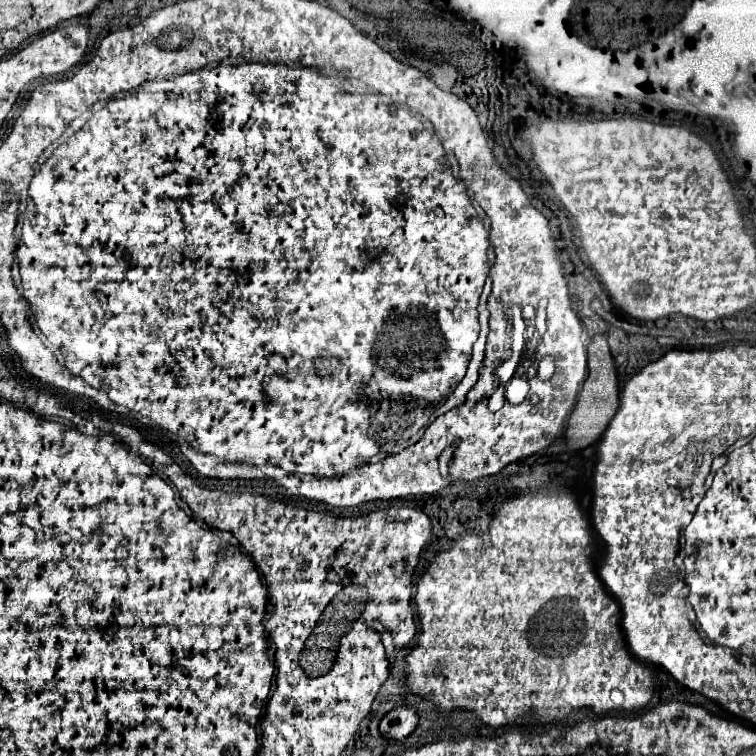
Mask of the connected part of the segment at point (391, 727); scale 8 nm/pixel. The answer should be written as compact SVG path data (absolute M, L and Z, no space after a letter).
M396 705L380 721L380 731L384 737L390 737L390 739L404 739L414 731L414 727L418 725L418 719L420 719L420 715L414 707Z

